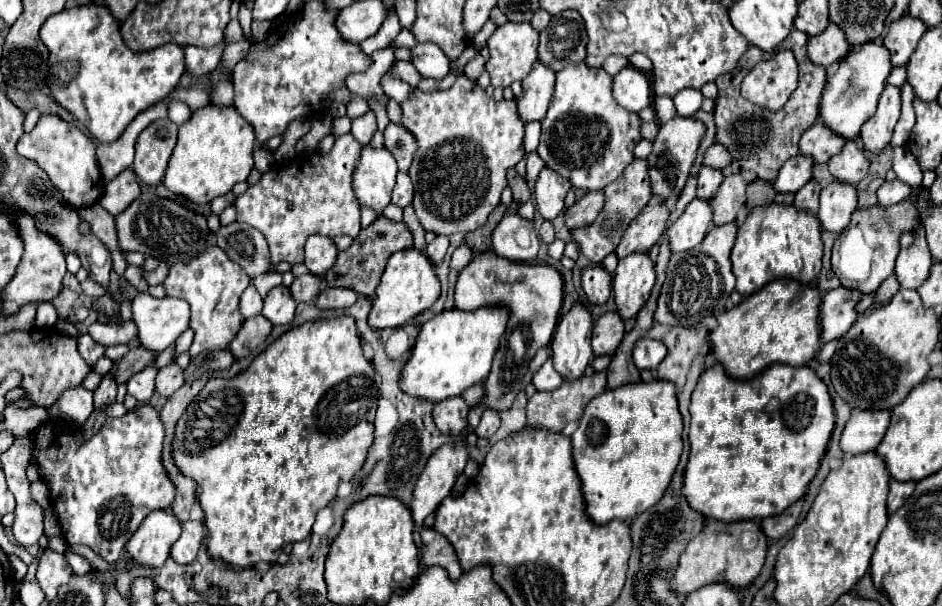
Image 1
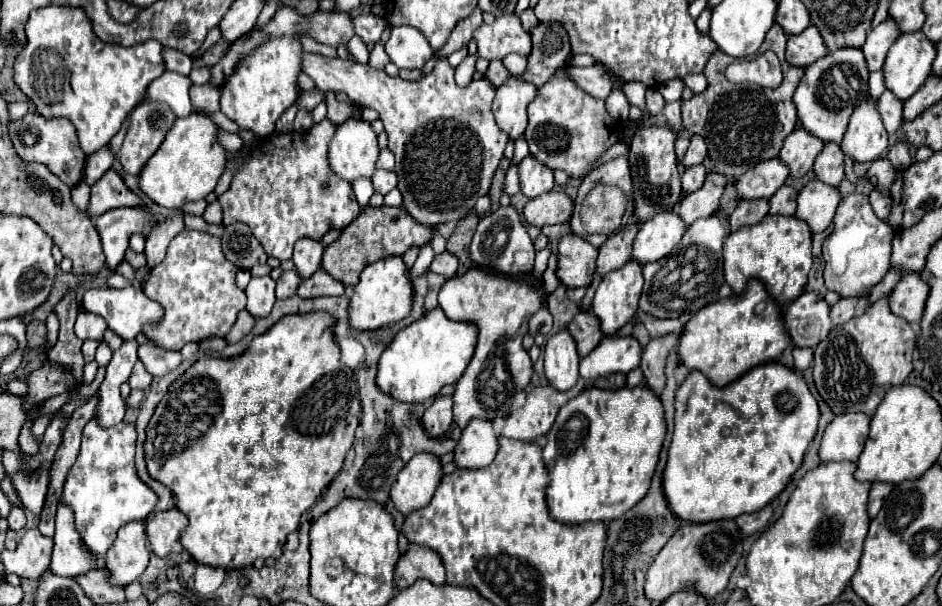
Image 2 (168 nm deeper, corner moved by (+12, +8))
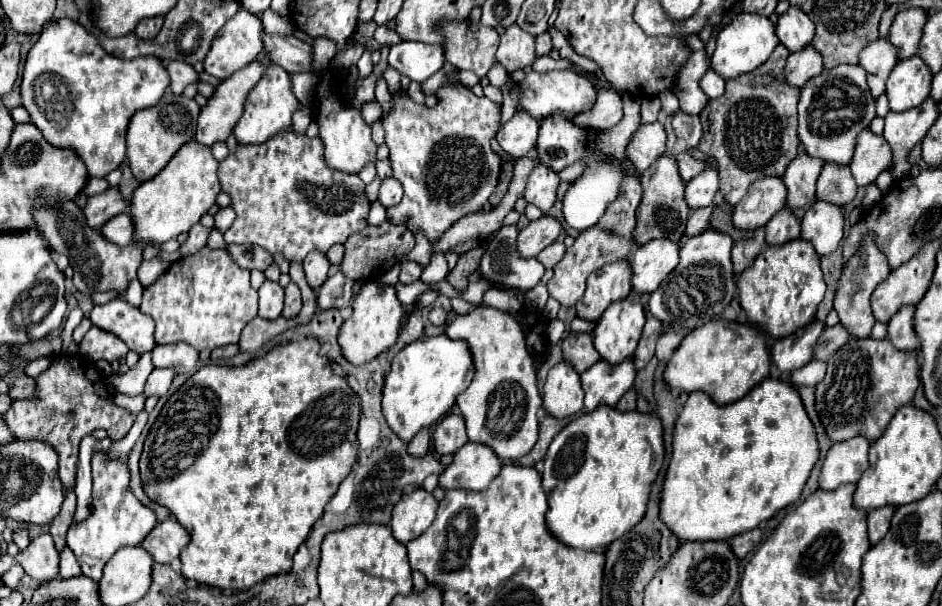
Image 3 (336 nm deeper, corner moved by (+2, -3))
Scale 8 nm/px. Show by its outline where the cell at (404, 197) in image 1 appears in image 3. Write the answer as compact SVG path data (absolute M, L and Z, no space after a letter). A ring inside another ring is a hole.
M385 178L379 188L379 202L389 208L393 204L399 204L403 198L403 188L395 178Z

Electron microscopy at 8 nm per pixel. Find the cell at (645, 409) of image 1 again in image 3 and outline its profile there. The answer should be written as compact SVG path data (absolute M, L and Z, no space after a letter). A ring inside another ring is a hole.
M595 408L593 412L583 412L579 418L571 420L551 442L543 460L543 490L549 498L547 528L565 546L581 550L605 550L613 540L629 532L649 504L651 486L663 466L663 426L657 416L641 414L637 410L619 412L615 408Z

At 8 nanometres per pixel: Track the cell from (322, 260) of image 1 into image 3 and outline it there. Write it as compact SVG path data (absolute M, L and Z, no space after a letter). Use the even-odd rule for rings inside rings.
M311 252L305 260L303 260L303 270L305 270L305 276L307 276L307 282L313 290L321 288L321 284L327 280L329 276L329 260L325 254L321 252Z

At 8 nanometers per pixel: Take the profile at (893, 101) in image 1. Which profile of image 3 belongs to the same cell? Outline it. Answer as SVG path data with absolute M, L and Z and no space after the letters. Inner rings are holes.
M869 128L861 130L861 134L857 136L855 156L849 164L857 186L867 186L875 182L875 178L891 166L891 158L893 150L883 136L871 132Z

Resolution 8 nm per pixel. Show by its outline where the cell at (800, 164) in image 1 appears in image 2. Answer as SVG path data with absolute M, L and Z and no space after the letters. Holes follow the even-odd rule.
M779 159L761 161L751 171L747 171L743 177L737 179L737 197L741 201L753 201L753 199L769 199L789 177L787 167Z

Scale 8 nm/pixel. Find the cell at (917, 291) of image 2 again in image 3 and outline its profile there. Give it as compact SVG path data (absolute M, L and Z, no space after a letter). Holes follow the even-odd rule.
M905 306L905 308L899 308L889 320L887 336L891 338L895 348L905 348L905 350L919 348L917 334L913 332L913 312L915 312L915 306Z

